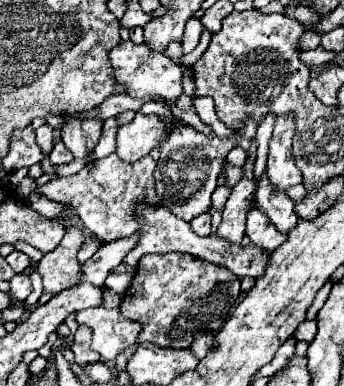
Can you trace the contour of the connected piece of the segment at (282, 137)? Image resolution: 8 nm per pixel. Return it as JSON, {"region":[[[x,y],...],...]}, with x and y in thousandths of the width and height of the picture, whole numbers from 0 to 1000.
{"region":[[[808,301],[797,347],[785,358],[785,394],[779,394],[779,456],[791,482],[802,492],[831,492],[855,477],[878,472],[878,446],[855,425],[855,399],[849,399],[849,352],[855,352],[855,326],[860,316],[849,301]]]}

